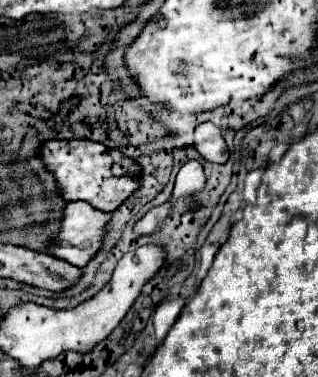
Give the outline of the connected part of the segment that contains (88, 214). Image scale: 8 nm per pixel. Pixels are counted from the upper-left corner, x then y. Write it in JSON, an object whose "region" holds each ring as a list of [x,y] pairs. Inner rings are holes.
{"region":[[[68,202],[62,230],[50,248],[50,254],[84,268],[102,248],[112,214],[96,210],[88,202]]]}

